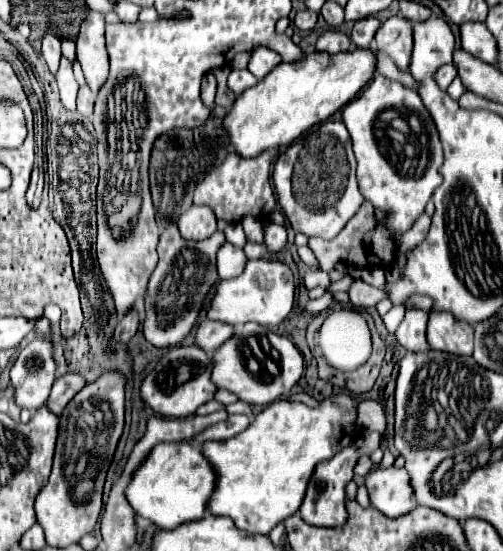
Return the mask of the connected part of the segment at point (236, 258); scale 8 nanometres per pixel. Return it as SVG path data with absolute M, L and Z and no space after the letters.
M225 242L219 252L217 252L217 270L219 270L219 278L227 280L227 278L235 278L239 274L243 274L247 264L247 256L241 248Z

